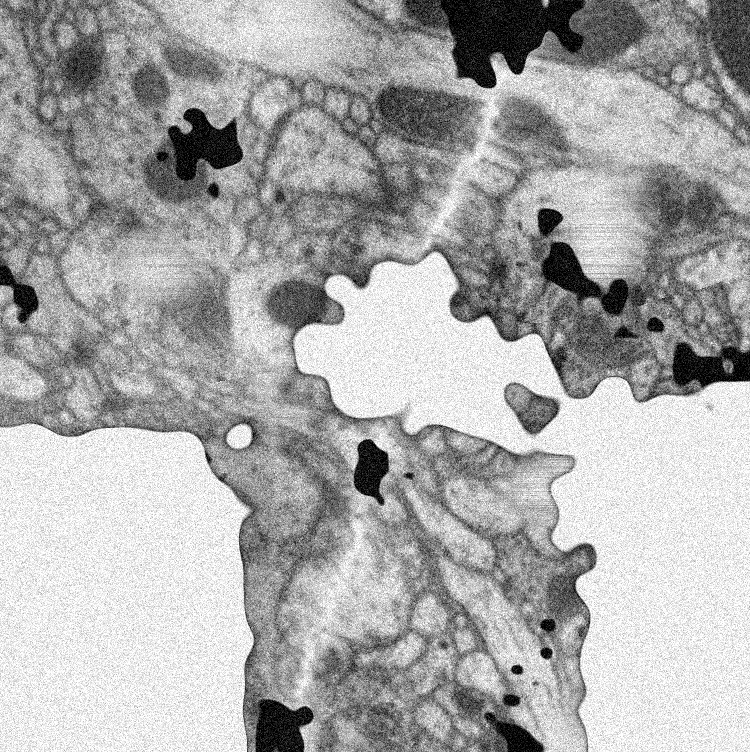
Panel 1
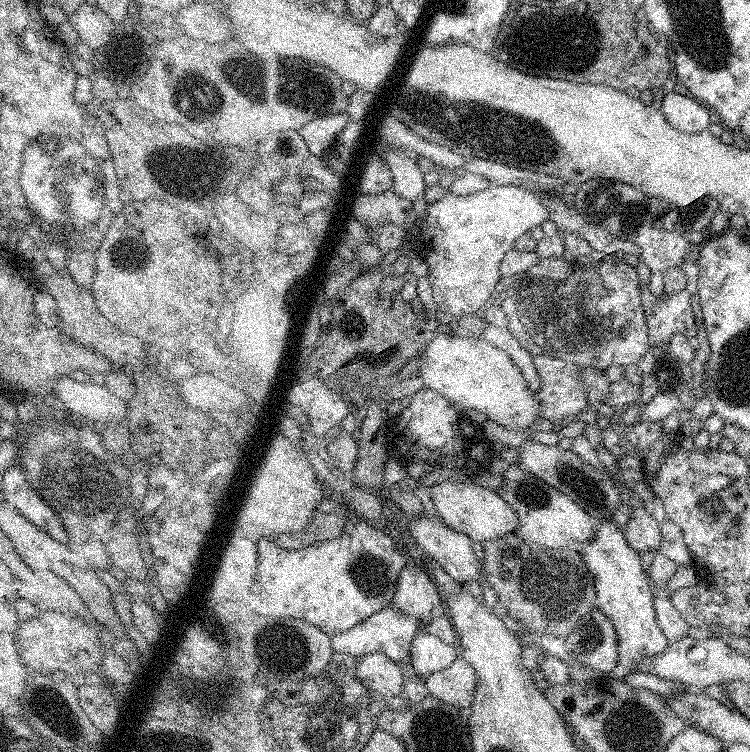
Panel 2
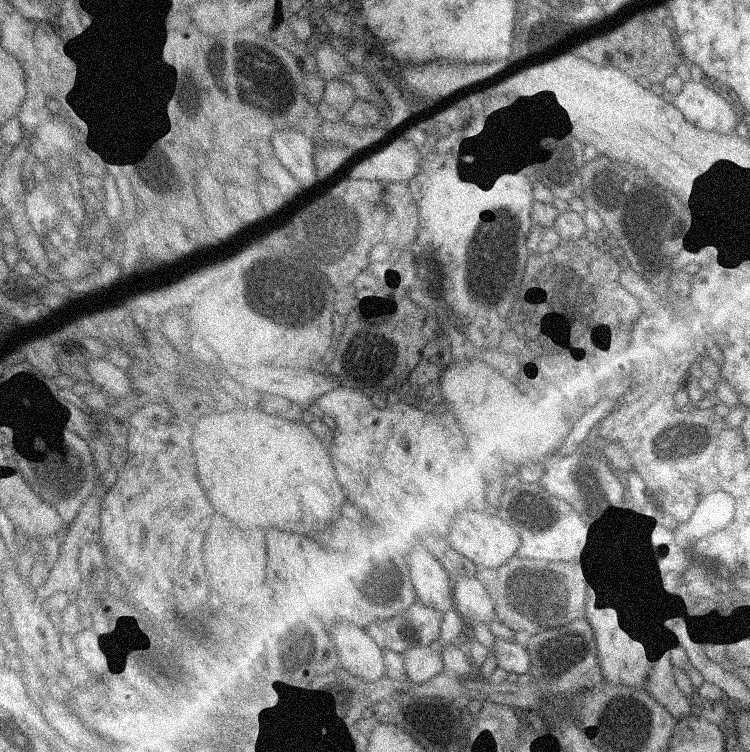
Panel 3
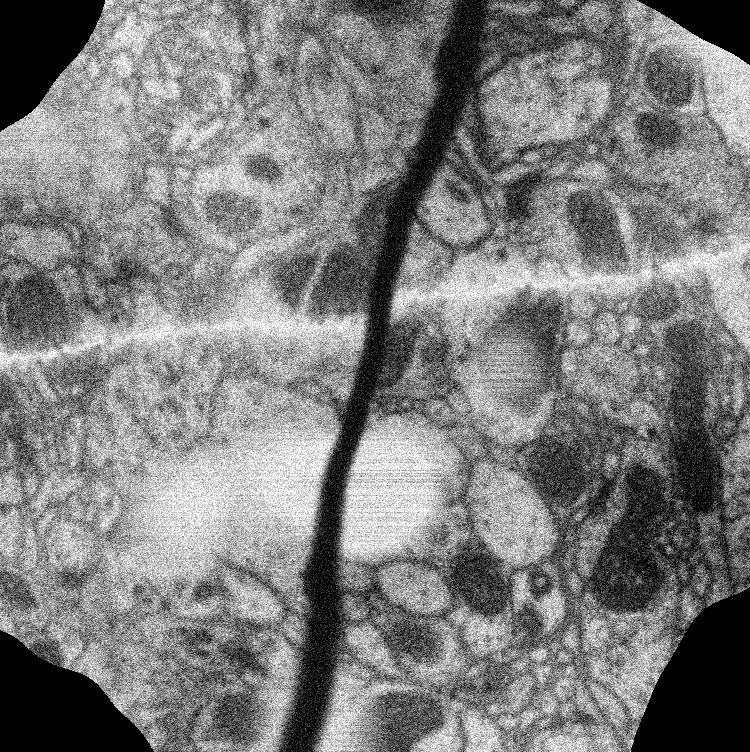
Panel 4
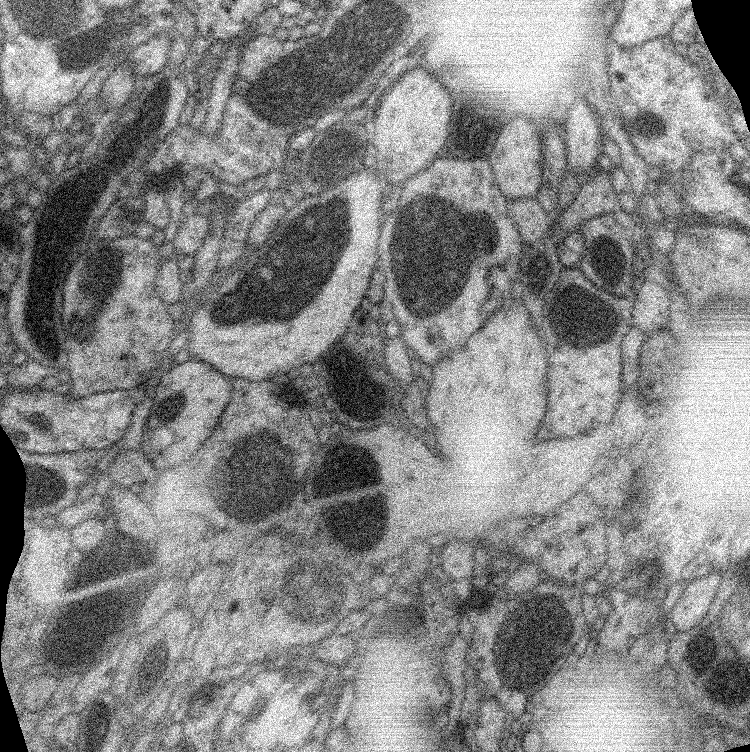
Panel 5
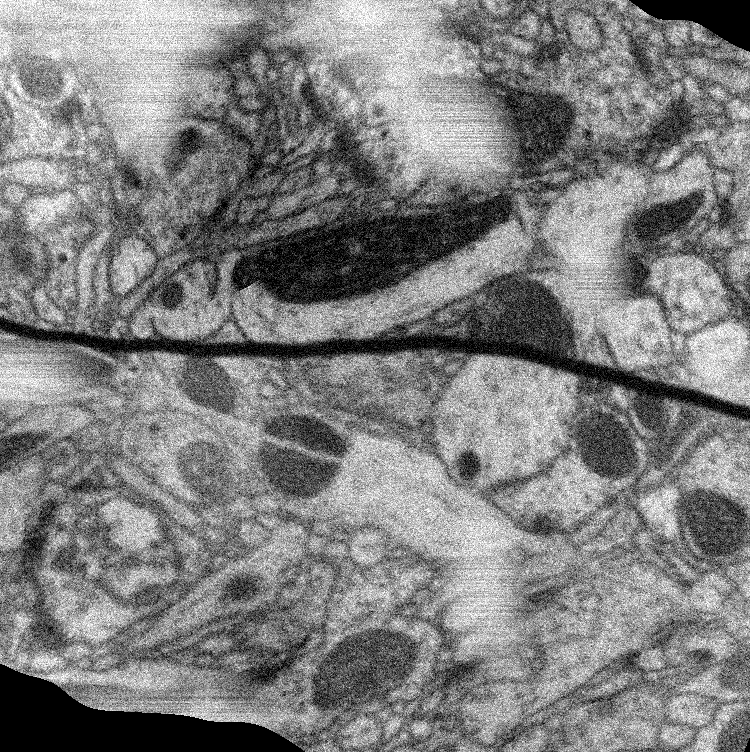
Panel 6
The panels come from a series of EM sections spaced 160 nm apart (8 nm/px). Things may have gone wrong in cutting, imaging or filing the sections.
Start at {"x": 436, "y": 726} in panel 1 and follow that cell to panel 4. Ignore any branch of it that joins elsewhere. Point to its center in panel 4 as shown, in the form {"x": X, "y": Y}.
{"x": 253, "y": 603}

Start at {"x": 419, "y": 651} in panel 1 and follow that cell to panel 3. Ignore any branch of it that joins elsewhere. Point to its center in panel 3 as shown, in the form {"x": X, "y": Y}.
{"x": 422, "y": 626}

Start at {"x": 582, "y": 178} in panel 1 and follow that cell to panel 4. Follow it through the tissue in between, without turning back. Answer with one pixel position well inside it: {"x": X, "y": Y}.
{"x": 505, "y": 322}

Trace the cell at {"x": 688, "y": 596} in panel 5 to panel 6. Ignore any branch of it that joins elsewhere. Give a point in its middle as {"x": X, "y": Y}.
{"x": 525, "y": 746}

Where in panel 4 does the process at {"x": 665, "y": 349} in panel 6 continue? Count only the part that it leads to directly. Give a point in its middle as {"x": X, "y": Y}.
{"x": 415, "y": 588}

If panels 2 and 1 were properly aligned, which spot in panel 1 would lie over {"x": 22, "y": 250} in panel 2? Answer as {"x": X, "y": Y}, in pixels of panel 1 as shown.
{"x": 6, "y": 241}

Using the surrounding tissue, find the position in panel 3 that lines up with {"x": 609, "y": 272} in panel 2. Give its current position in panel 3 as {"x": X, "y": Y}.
{"x": 604, "y": 278}

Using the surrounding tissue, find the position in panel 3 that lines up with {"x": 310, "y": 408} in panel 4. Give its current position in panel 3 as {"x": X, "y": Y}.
{"x": 282, "y": 418}

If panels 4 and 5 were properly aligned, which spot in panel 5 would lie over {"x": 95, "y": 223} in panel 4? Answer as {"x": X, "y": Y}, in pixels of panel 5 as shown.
{"x": 431, "y": 672}

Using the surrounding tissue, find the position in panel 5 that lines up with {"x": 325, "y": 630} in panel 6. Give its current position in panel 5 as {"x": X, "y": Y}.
{"x": 475, "y": 618}

